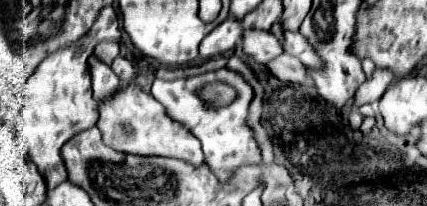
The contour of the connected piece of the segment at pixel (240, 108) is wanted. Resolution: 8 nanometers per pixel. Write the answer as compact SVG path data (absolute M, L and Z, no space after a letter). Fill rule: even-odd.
M227 68L215 70L215 72L207 72L201 76L193 76L193 78L185 78L185 80L155 80L151 94L167 108L169 116L173 120L179 120L181 124L185 124L193 136L199 138L201 146L203 146L203 154L205 154L205 162L213 168L213 172L217 174L217 178L221 182L225 182L231 172L241 166L241 164L259 164L261 162L261 154L259 154L259 146L253 140L251 130L243 124L245 116L247 116L247 108L253 96L251 86L241 78L241 74L231 72ZM209 82L225 82L229 86L233 86L237 90L235 100L231 102L231 110L225 110L225 106L211 106L201 98L201 88Z

